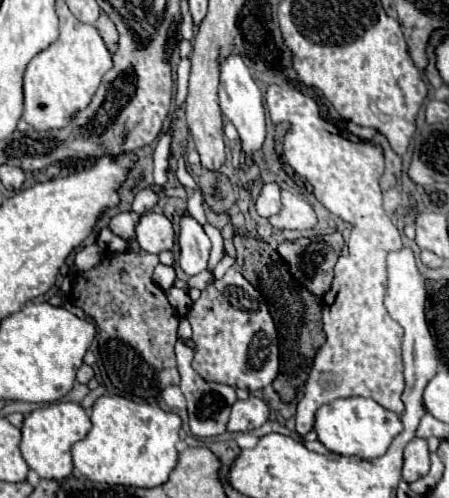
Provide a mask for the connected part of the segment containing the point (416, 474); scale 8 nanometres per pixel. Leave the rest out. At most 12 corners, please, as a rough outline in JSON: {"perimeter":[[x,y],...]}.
{"perimeter":[[412,438],[404,448],[402,478],[414,482],[430,470],[424,438]]}

